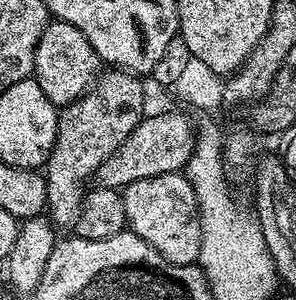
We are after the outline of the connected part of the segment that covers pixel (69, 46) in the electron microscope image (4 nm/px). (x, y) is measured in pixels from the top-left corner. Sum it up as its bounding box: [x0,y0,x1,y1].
[32,21,102,109]

